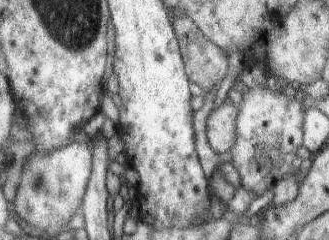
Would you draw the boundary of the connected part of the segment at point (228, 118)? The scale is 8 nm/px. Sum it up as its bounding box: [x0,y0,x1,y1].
[208,100,239,152]

